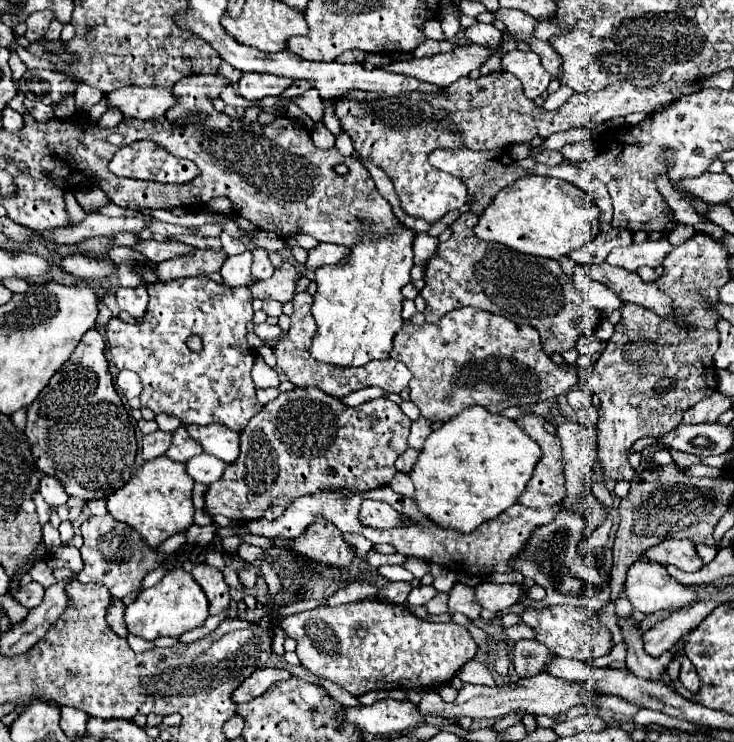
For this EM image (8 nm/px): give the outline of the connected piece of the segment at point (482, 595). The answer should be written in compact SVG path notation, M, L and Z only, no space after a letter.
M482 582L474 588L476 600L482 608L500 614L506 608L514 606L520 602L520 586L518 584L492 584L492 582Z

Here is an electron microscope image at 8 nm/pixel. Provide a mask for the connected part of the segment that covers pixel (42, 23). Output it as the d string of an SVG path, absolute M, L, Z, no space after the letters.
M44 10L44 12L34 12L34 14L30 14L28 18L26 18L26 40L42 40L42 36L44 36L44 32L48 30L48 26L50 26L50 22L52 22L52 12L48 12L48 10Z

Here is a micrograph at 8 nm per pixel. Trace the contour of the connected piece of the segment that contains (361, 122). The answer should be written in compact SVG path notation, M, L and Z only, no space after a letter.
M494 72L488 76L480 76L480 78L462 76L460 80L450 84L446 90L440 90L438 94L410 92L410 96L406 96L406 94L384 96L382 92L368 90L364 100L344 96L344 98L334 100L332 104L334 104L334 114L342 124L342 130L352 138L356 156L362 160L368 160L374 166L378 166L380 170L384 170L384 174L394 182L400 206L408 216L422 218L430 226L434 226L448 212L454 212L468 202L468 190L466 190L466 184L462 184L456 176L446 174L446 172L434 168L432 164L428 164L428 156L432 150L456 148L456 146L458 148L472 148L476 152L496 150L496 148L504 148L504 146L510 146L516 142L530 142L536 136L548 138L554 132L562 132L562 130L568 130L574 126L604 122L604 120L612 120L616 116L628 116L632 112L652 114L656 110L668 108L668 104L672 104L676 98L680 98L682 92L690 94L694 90L696 90L694 84L670 84L670 86L668 84L654 84L652 88L636 88L634 84L614 84L614 86L608 86L599 92L574 93L566 104L562 104L558 110L550 112L550 110L538 106L534 100L524 96L524 92L520 88L520 80L514 74Z

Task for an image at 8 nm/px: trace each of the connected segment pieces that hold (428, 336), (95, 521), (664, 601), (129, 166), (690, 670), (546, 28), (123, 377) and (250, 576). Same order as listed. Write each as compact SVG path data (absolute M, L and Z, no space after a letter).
M472 306L456 308L442 316L436 324L404 324L394 336L394 348L390 352L390 358L406 364L412 372L414 378L410 380L410 400L420 408L422 418L430 422L446 422L474 404L480 404L490 412L502 412L510 406L534 408L544 400L552 400L568 392L578 382L576 370L572 370L568 364L564 368L556 366L544 354L540 336L532 326L518 326L504 316L496 316L492 312Z
M110 514L90 516L88 520L82 522L80 530L84 538L84 544L80 548L84 568L82 572L76 574L76 580L100 582L110 590L114 598L122 600L132 592L140 592L144 576L156 570L162 562L162 556L158 556L156 550L144 548L144 544L140 544L140 536L136 536L136 532L132 532L132 528L128 528L126 524L120 524L118 520L114 520Z
M636 560L626 572L626 596L632 606L644 614L662 608L684 608L696 600L694 590L672 578L662 564Z
M150 140L120 148L110 160L110 170L116 176L156 182L190 182L198 172L190 160L176 158Z
M680 652L676 656L676 660L682 664L680 668L680 682L684 688L688 688L690 692L696 692L696 688L700 688L700 678L696 676L696 668L692 666L692 662L686 658L684 652Z
M538 20L536 24L536 38L540 40L550 40L552 34L560 34L562 28L556 26L552 20Z
M120 372L116 382L118 382L118 386L122 388L122 392L124 392L124 396L126 396L126 398L140 396L140 392L142 392L140 378L138 378L134 372Z
M250 566L250 568L246 568L246 572L238 572L238 578L246 588L254 588L256 580L258 580L258 572L254 566Z

